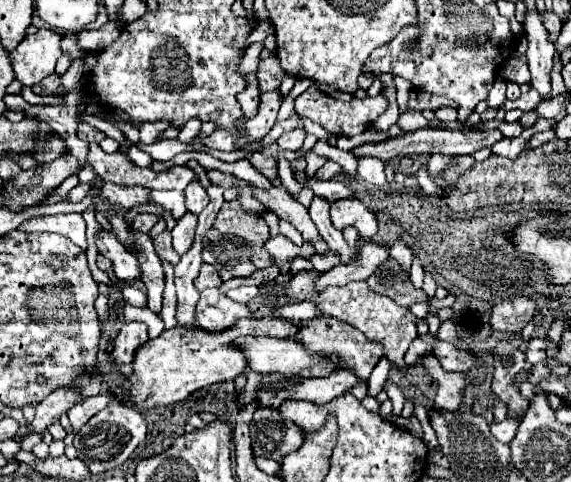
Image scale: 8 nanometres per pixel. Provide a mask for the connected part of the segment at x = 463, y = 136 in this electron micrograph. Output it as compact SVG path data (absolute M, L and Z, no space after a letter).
M415 129L415 131L407 131L399 137L391 137L385 139L381 143L365 143L359 145L355 149L351 149L351 153L355 157L377 157L385 163L393 161L393 159L401 159L401 157L413 157L413 155L431 155L431 153L443 153L443 155L455 155L455 153L475 153L477 149L483 147L491 147L493 143L497 143L503 137L503 133L499 129L487 129L487 131L473 131L473 133L459 133L459 131L445 131L445 129Z

